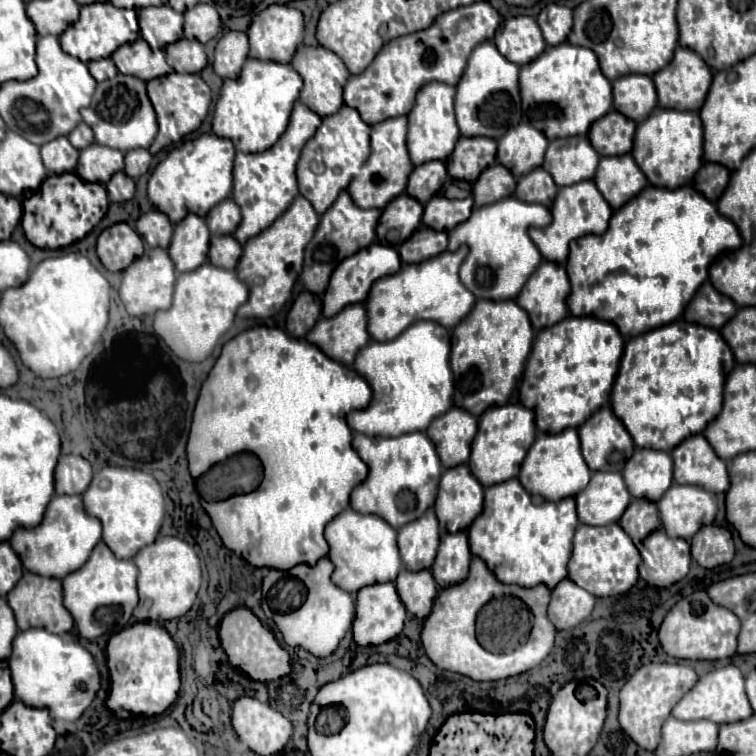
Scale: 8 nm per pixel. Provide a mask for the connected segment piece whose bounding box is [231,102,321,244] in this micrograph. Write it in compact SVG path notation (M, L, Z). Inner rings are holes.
M295 102L293 112L291 112L291 122L285 134L275 142L275 146L259 154L237 152L231 196L239 204L241 214L243 214L243 220L233 234L239 240L239 244L245 244L249 238L265 230L277 216L281 216L289 208L293 198L299 194L297 180L295 180L295 166L297 166L303 144L315 134L319 124L321 124L321 118L315 112L311 112L301 102Z

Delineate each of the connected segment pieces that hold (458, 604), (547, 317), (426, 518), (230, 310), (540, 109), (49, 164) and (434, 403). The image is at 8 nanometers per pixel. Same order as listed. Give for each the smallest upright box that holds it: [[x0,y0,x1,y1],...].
[[423,556,557,682],[517,260,569,330],[397,508,439,570],[153,262,249,362],[519,42,613,140],[41,136,79,174],[347,322,453,436]]

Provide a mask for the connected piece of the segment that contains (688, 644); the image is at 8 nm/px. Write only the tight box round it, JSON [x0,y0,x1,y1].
[659,590,739,660]

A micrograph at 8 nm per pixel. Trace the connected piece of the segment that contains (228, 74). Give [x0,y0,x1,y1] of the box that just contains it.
[213,32,249,78]

